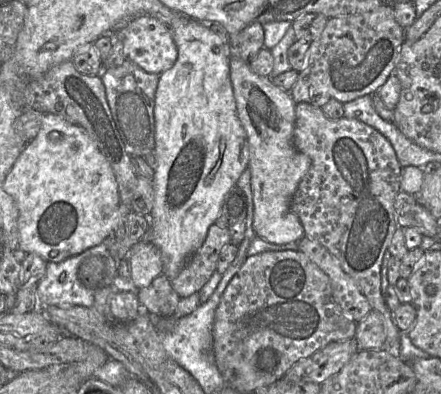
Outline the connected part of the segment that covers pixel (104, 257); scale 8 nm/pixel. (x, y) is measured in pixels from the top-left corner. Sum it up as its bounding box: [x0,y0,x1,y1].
[37,241,119,307]

